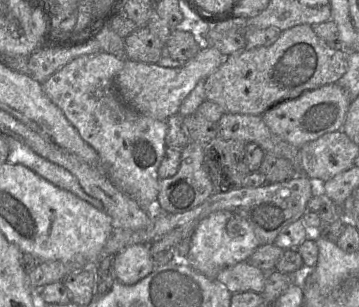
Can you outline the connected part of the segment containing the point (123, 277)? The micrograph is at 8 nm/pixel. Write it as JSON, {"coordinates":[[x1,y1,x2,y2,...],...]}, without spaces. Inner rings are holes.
{"coordinates":[[134,244,113,257,115,281,125,285,136,284,155,269,149,246]]}

